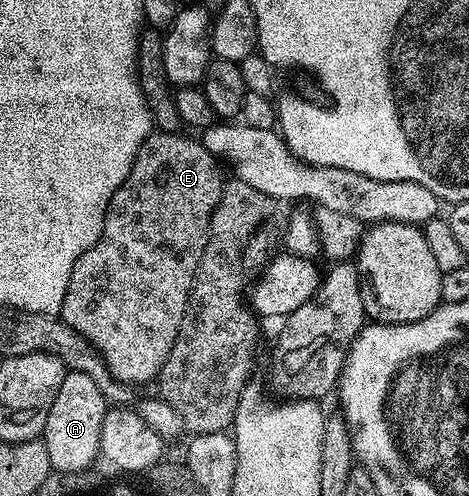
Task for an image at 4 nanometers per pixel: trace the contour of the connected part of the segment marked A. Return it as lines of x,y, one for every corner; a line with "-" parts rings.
68,370
62,380
62,388
58,388
58,396
54,396
54,404
50,404
50,416
46,416
42,441
46,448
46,456
50,456
53,471
58,474
81,475
89,469
95,458
101,457
100,433
102,420
110,404
98,392
98,384
77,370

